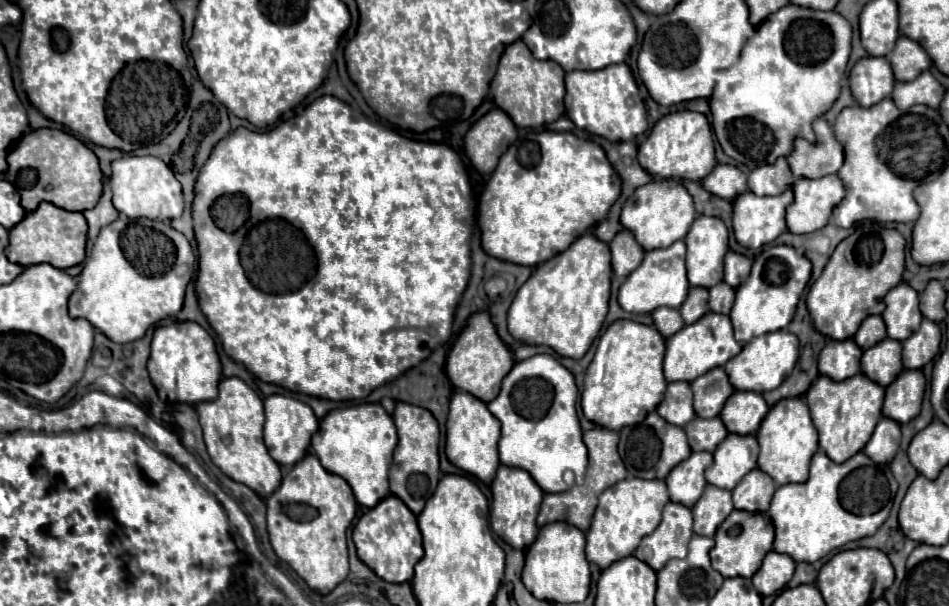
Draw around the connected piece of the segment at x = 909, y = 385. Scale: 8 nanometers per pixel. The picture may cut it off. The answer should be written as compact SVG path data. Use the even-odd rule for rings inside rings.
M904 370L890 386L886 386L886 398L882 414L894 418L898 424L906 424L918 416L922 406L926 378L920 370Z

